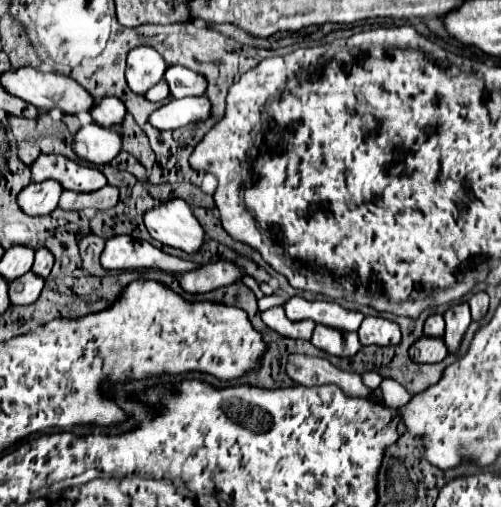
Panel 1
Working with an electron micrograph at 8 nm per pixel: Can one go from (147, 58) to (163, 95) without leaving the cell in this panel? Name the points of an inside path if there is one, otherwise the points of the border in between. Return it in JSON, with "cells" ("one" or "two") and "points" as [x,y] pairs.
{"cells":"two","points":[[146,94],[147,91],[149,91],[149,89],[152,89],[157,83],[159,83],[159,81],[164,80]]}

